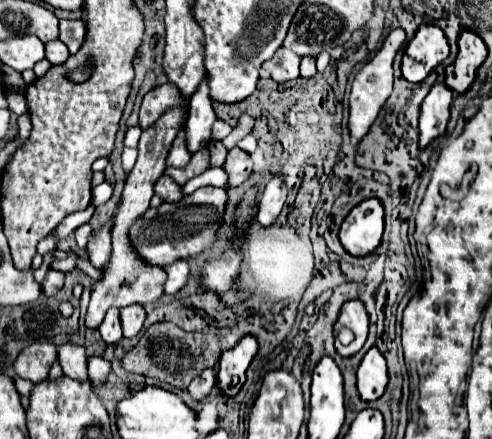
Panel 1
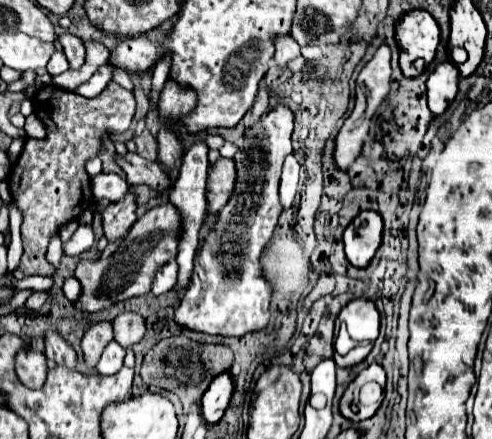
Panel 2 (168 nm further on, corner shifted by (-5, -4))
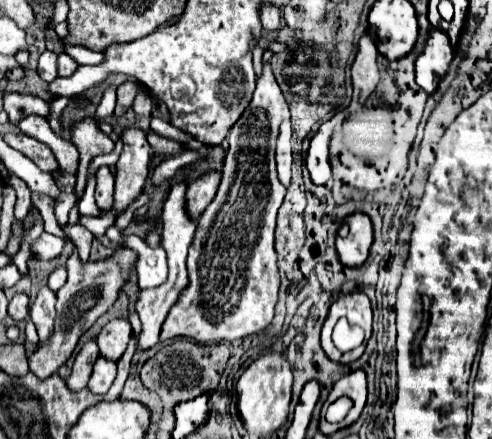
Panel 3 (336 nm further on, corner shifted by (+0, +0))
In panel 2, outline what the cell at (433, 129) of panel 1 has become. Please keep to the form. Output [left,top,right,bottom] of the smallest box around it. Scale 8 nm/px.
[427,60,459,116]

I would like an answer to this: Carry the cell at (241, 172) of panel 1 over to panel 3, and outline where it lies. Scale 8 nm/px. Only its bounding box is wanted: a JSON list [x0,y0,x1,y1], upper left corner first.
[188,170,222,220]

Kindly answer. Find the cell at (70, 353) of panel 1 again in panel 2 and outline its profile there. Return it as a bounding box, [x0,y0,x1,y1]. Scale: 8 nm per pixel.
[45,328,77,368]

